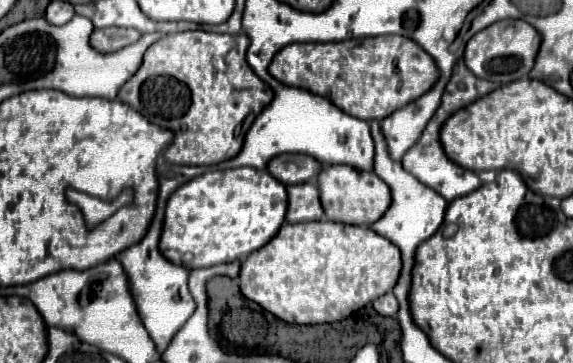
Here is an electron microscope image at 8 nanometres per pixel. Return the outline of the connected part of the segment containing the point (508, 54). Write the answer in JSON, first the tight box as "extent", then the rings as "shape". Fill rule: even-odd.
{"extent":[464,20,542,86],"shape":[[[500,20],[470,38],[470,42],[466,44],[464,62],[466,62],[468,70],[472,74],[476,74],[478,78],[486,78],[486,80],[492,80],[492,82],[498,82],[500,86],[504,86],[514,80],[528,78],[528,74],[536,62],[540,42],[542,42],[542,38],[540,38],[538,30],[534,26],[530,26],[528,22]]]}

